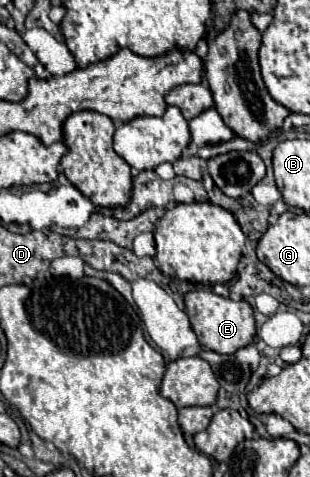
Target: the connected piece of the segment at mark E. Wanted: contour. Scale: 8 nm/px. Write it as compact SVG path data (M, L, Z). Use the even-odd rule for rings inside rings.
M193 290L185 294L185 312L191 320L191 328L203 348L209 348L219 354L233 354L235 350L251 344L255 340L255 318L253 308L245 300L231 300L217 296L211 290Z

